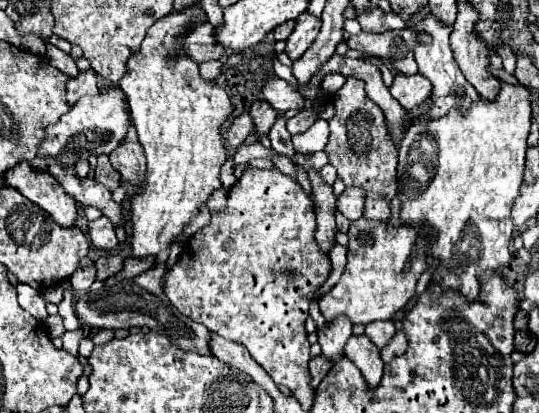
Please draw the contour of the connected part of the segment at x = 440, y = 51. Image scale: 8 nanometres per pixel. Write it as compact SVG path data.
M425 17L421 21L417 21L411 31L415 31L415 35L421 35L421 33L427 33L431 37L431 43L421 43L421 45L415 45L413 53L415 53L415 61L419 65L419 73L425 75L431 83L433 83L433 107L423 113L421 117L417 117L415 121L425 121L427 117L445 117L453 107L457 109L467 109L471 105L471 101L479 99L479 93L475 91L475 87L463 77L463 73L459 71L459 67L455 67L455 59L451 55L451 47L449 47L449 35L451 35L451 25L435 19L435 17Z

